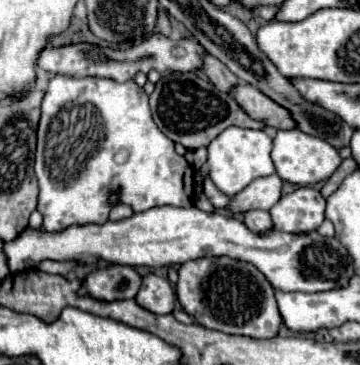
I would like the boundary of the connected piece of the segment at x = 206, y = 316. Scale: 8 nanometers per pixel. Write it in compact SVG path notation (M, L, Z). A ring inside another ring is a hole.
M202 257L184 263L178 277L176 291L180 305L202 327L230 335L250 335L252 339L274 339L280 333L282 315L274 299L274 289L254 265L230 257Z

